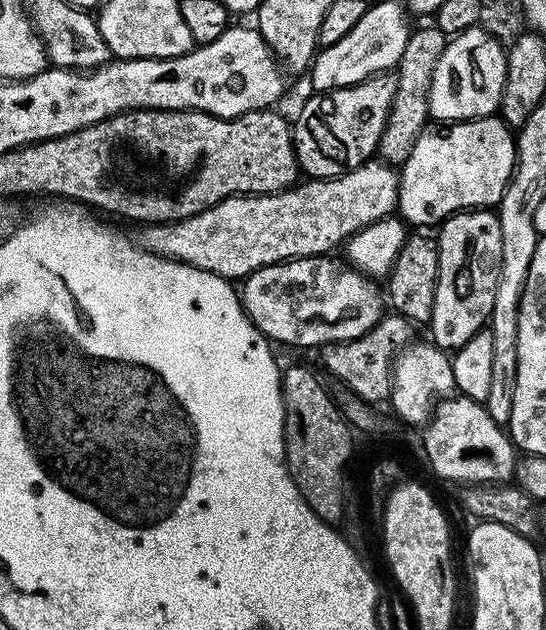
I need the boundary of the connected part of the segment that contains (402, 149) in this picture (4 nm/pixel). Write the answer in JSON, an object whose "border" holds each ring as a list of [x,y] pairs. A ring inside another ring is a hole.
{"border":[[[430,27],[430,29],[414,28],[409,34],[409,42],[395,70],[397,90],[393,106],[389,112],[383,135],[377,144],[376,156],[387,165],[394,167],[404,165],[407,155],[411,155],[411,147],[415,147],[418,135],[426,132],[425,121],[430,120],[429,88],[431,87],[431,75],[435,71],[435,63],[439,63],[439,55],[443,55],[446,44],[445,32],[436,27]]]}

